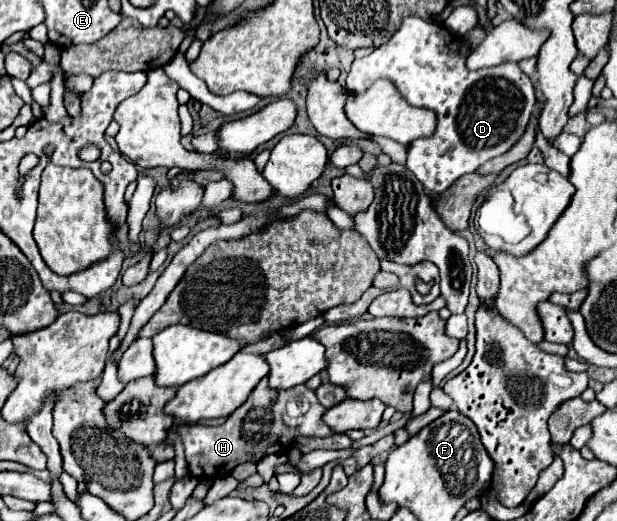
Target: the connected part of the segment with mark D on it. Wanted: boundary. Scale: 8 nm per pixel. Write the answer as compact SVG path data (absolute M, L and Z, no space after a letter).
M417 16L403 20L401 28L391 36L389 42L375 48L369 56L355 60L349 74L347 74L347 90L353 94L363 94L375 80L391 80L399 94L418 108L429 108L437 114L437 130L435 136L415 140L407 146L407 168L423 182L423 186L439 198L443 190L447 190L455 180L459 180L465 174L475 172L479 166L483 166L487 160L493 160L507 150L511 150L519 138L525 134L527 124L531 120L533 108L537 104L535 100L535 88L527 74L521 72L517 64L499 64L493 68L483 68L477 72L471 72L463 66L463 58L457 54L457 48L461 46L461 38L455 34L449 34L447 28L429 24Z

